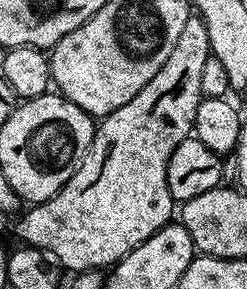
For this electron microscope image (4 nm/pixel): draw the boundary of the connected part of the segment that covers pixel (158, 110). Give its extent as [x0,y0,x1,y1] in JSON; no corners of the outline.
[19,17,212,273]

